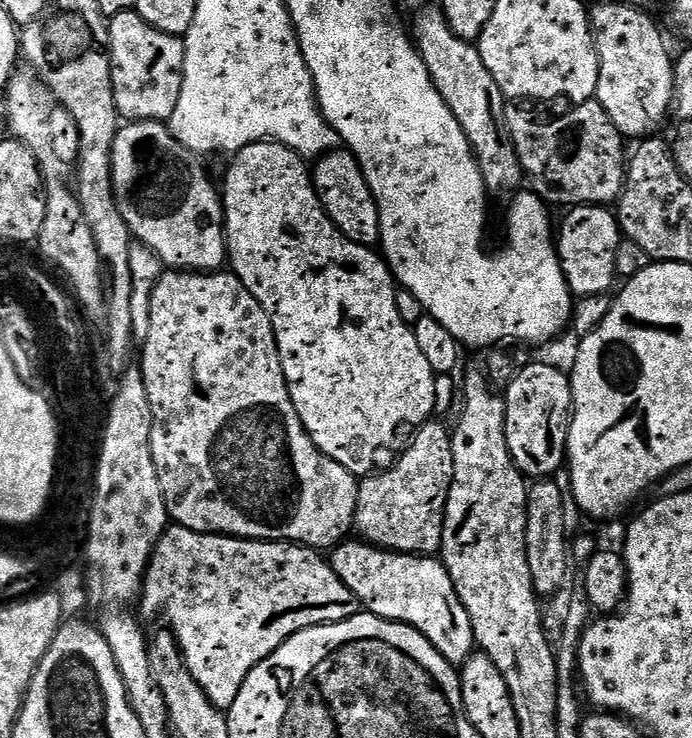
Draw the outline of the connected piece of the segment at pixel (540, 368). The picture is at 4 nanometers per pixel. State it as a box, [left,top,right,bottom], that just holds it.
[503,362,572,482]

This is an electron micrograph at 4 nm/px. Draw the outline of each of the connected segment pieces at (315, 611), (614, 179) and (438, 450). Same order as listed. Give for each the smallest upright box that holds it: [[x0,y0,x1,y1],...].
[[138,526,362,710],[504,98,626,206],[354,418,454,556]]

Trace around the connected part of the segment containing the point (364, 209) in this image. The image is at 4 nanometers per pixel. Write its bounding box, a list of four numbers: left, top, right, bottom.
[311,150,380,246]

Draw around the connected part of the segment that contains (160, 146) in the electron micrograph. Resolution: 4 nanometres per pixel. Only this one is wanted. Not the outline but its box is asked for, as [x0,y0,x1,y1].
[112,120,228,272]

